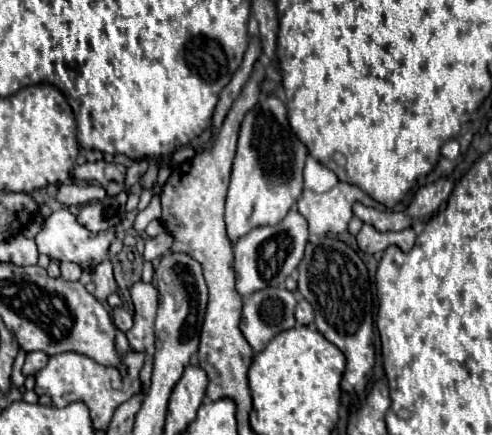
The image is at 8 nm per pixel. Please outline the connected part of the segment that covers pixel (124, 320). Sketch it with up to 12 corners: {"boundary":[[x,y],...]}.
{"boundary":[[123,307],[115,309],[115,325],[121,331],[133,327],[133,317]]}

